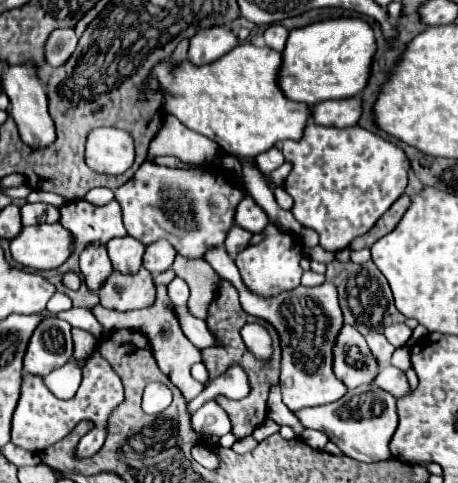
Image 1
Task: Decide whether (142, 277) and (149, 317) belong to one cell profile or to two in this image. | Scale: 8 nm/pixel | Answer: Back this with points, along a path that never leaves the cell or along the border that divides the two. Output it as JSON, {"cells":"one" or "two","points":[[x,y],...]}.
{"cells":"two","points":[[99,303],[105,309],[119,310],[120,312],[141,310],[144,308],[149,308],[151,305],[154,305],[156,294]]}

